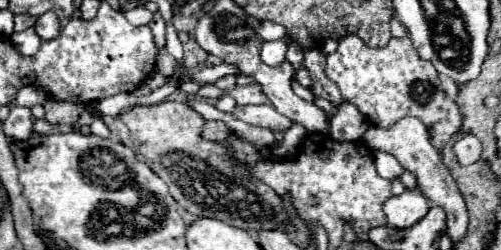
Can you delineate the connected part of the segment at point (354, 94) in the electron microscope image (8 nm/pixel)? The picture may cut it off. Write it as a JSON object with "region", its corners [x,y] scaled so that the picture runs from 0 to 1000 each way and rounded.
{"region":[[[697,136],[681,152],[665,216],[653,216],[649,296],[673,336],[685,400],[713,424],[745,504],[780,512],[792,480],[828,464],[852,504],[860,576],[876,608],[920,512],[916,424],[880,360],[864,256],[832,232],[816,152],[780,152],[768,192],[737,192],[721,152]]]}

